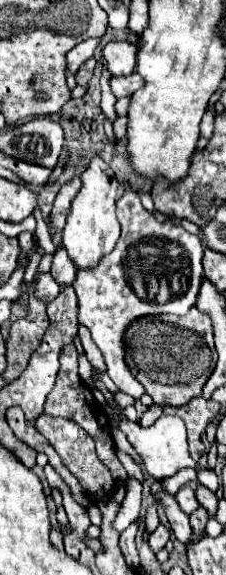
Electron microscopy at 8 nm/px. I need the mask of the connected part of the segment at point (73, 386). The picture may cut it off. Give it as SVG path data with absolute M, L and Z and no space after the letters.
M67 345L63 351L61 351L61 369L57 373L57 381L55 381L55 387L53 391L49 393L47 401L45 401L45 413L51 415L51 417L65 417L65 419L73 419L77 425L81 425L91 437L93 441L97 443L97 455L99 459L111 469L113 477L117 479L117 483L125 481L129 475L125 473L121 461L117 459L115 455L115 445L113 445L113 437L111 437L111 425L107 421L107 415L103 413L103 407L97 403L97 399L93 397L91 389L81 381L79 377L79 371L77 371L77 349L75 345Z

